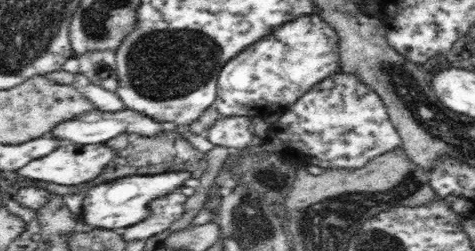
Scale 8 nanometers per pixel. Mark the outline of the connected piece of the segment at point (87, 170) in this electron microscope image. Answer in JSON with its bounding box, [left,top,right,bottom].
[16,142,114,186]

